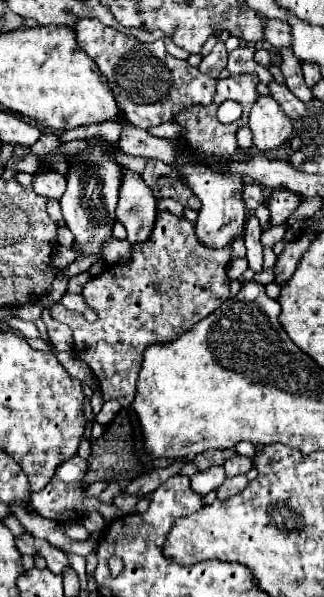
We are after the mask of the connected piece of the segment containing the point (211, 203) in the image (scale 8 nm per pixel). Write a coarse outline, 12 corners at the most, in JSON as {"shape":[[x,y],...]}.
{"shape":[[177,158],[201,200],[195,236],[225,248],[243,236],[243,178]]}

